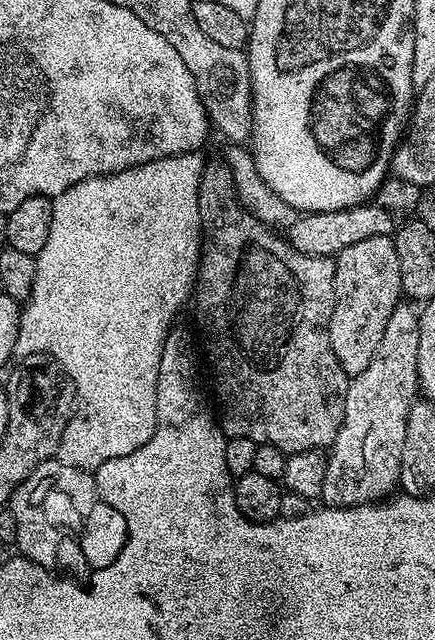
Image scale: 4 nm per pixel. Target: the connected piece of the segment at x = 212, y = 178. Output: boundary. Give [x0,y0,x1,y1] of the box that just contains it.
[193,160,349,455]

